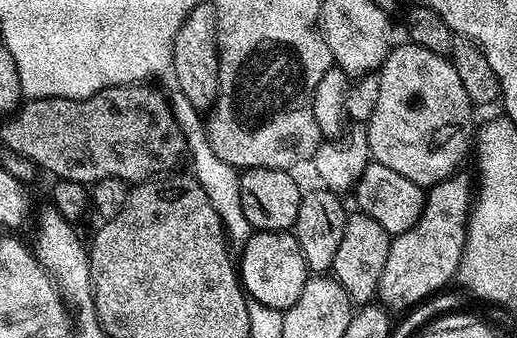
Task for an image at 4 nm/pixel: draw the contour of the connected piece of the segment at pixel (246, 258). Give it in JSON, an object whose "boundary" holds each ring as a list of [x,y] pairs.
{"boundary":[[[259,230],[254,232],[244,249],[239,252],[239,280],[250,299],[267,308],[282,312],[289,310],[303,292],[303,284],[311,276],[305,263],[297,237],[283,230]]]}

